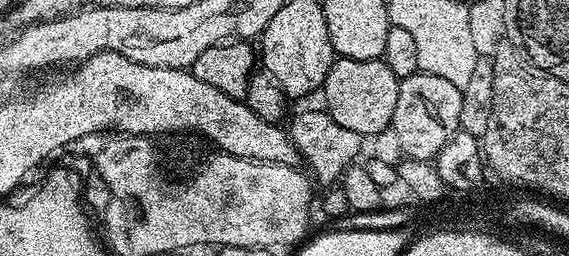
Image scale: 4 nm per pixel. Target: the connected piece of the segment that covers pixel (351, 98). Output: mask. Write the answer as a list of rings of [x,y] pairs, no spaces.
[[[348,56],[336,59],[323,83],[325,102],[329,115],[337,126],[353,130],[364,138],[372,138],[391,126],[393,110],[397,107],[399,77],[389,70],[382,58],[378,60],[358,60]]]

